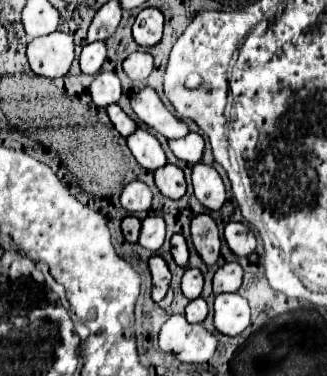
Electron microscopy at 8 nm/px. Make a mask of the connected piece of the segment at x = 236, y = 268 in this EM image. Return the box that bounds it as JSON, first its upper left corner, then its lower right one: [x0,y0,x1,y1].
[213,262,243,294]

